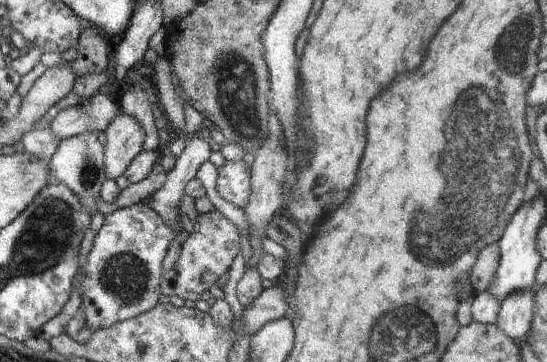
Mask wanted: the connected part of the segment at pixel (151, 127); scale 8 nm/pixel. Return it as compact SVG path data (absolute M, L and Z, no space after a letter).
M138 86L129 89L120 101L120 112L130 117L134 117L139 125L145 131L145 140L143 149L146 151L161 151L161 144L158 137L158 129L154 124L154 116L152 115L151 103L148 101L146 91Z

